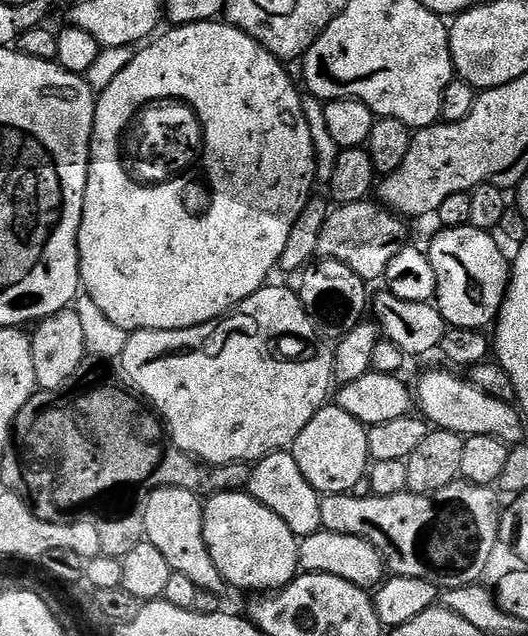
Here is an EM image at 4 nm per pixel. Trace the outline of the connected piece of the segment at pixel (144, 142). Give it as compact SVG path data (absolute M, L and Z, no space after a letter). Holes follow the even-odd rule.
M213 20L211 22L199 22L198 24L190 24L189 26L172 26L169 34L161 33L155 40L149 41L143 48L137 49L132 55L130 64L126 64L126 68L120 73L112 83L110 88L106 88L97 97L96 115L94 116L94 124L92 125L92 151L88 157L88 179L86 180L86 192L84 193L84 207L82 208L82 224L78 232L78 252L80 253L80 281L82 283L83 293L90 300L94 300L94 304L98 304L98 308L102 308L103 314L113 324L118 324L118 328L129 332L137 330L185 330L186 328L194 328L201 326L207 322L215 322L217 318L224 317L225 314L236 309L240 303L246 301L254 292L258 292L269 281L268 278L279 267L282 251L286 249L286 240L290 236L290 230L294 227L294 222L298 220L298 216L302 215L302 210L306 208L308 199L313 197L314 190L312 186L317 185L316 180L316 153L314 152L314 140L310 136L310 124L306 124L306 112L302 112L302 94L296 91L296 86L292 83L292 78L287 74L285 63L276 58L262 44L258 44L258 40L254 40L246 32L242 32L237 26L231 26L227 20ZM188 102L196 102L196 110L200 110L200 118L204 118L204 126L208 126L208 166L188 166L190 160L182 160L182 164L186 162L186 166L162 166L162 154L160 154L160 144L158 144L158 136L150 134L152 124L156 122L156 116L166 116L168 112L188 112Z

